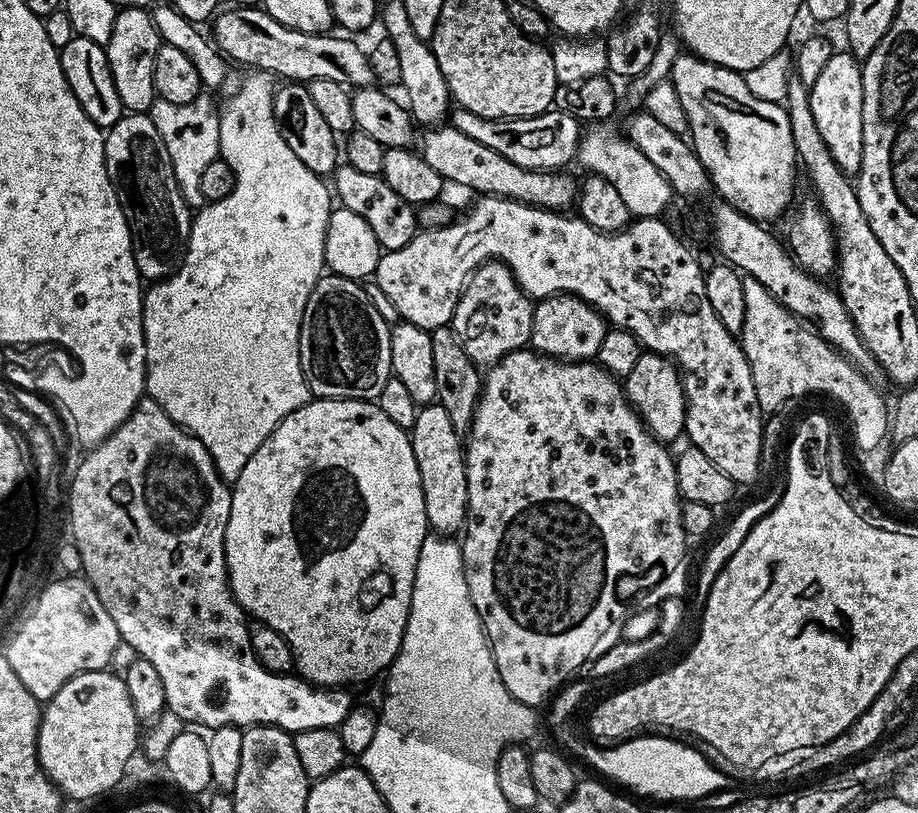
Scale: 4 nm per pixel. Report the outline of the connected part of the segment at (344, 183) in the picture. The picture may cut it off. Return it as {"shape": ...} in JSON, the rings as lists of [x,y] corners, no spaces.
{"shape":[[[344,162],[336,169],[335,180],[334,196],[339,207],[354,210],[354,214],[366,218],[366,226],[374,230],[374,238],[378,238],[381,249],[393,252],[406,246],[406,242],[415,238],[418,231],[417,209],[410,202],[406,202],[406,198],[398,198],[398,193],[390,190],[390,186],[386,186],[383,176],[366,174],[363,170],[354,170],[354,166]]]}

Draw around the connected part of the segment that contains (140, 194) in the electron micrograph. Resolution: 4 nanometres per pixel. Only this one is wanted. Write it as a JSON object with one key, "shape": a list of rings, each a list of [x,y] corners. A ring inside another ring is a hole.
{"shape":[[[130,112],[114,122],[104,138],[104,161],[132,231],[136,268],[145,281],[165,280],[175,274],[184,258],[193,213],[180,193],[166,142],[162,142],[162,134],[158,134],[158,126],[154,126],[151,115]]]}

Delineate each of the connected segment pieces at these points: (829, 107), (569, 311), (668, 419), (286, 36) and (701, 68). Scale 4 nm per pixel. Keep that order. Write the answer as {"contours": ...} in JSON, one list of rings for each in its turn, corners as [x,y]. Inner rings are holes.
{"contours":[[[[848,50],[833,51],[830,62],[826,62],[826,70],[808,89],[810,111],[814,113],[814,123],[818,125],[818,134],[822,134],[822,142],[830,150],[834,162],[846,174],[859,173],[862,166],[862,102],[864,101],[864,73],[861,61]]],[[[560,292],[556,296],[545,296],[535,301],[530,344],[541,356],[588,362],[598,354],[598,346],[602,346],[602,338],[606,338],[609,327],[607,319],[598,309],[569,292]]],[[[641,351],[634,370],[623,377],[624,394],[629,404],[636,409],[648,431],[661,442],[676,440],[685,435],[684,423],[688,417],[688,399],[684,396],[682,373],[667,356],[656,352]]],[[[260,6],[229,8],[229,12],[221,11],[210,24],[211,39],[229,61],[249,64],[249,69],[271,72],[273,77],[283,78],[288,82],[330,78],[330,82],[338,82],[353,89],[366,88],[373,83],[369,53],[352,41],[355,39],[344,34],[332,36],[333,34],[303,32],[290,26],[282,26],[282,22],[275,20]]],[[[691,54],[677,56],[670,81],[686,110],[691,146],[706,166],[715,195],[752,220],[783,217],[796,188],[796,168],[798,172],[787,107],[750,94],[741,73]]]]}

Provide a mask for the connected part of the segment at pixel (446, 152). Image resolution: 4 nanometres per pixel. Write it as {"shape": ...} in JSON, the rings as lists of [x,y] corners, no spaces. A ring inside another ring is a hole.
{"shape":[[[432,126],[425,132],[428,133],[418,140],[420,157],[430,162],[430,167],[438,170],[438,174],[444,177],[449,185],[473,188],[480,196],[501,196],[507,200],[533,204],[536,208],[553,210],[571,209],[577,199],[577,181],[572,181],[567,176],[567,171],[535,172],[522,166],[514,166],[510,158],[502,158],[502,154],[490,150],[490,146],[482,146],[482,142],[474,142],[474,138],[466,138],[466,134],[451,126]]]}

